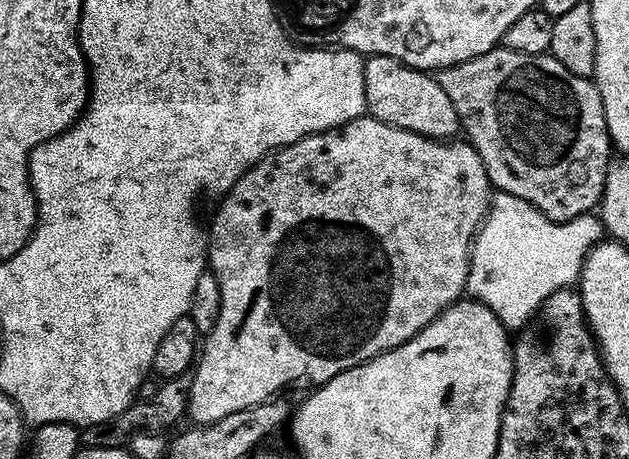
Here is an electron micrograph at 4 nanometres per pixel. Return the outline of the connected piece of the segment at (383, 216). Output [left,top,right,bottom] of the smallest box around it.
[190,118,492,426]

